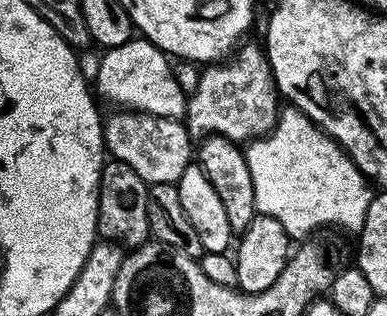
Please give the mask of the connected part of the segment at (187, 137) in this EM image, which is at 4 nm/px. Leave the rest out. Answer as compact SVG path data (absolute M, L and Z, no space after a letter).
M126 109L116 111L116 115L106 116L103 125L103 141L110 158L125 161L148 185L178 184L181 173L193 163L193 140L186 126L178 119L165 116Z

